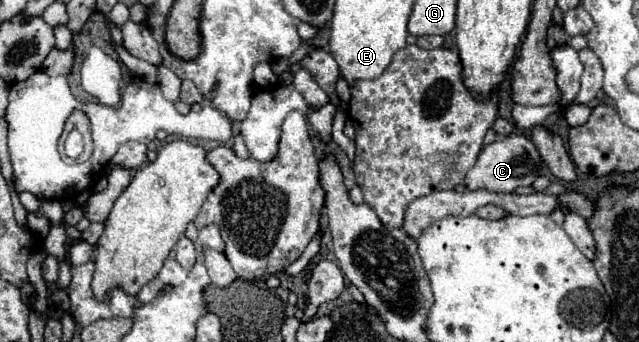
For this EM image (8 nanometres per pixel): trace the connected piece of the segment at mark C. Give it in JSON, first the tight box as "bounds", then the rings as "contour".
{"bounds":[464,134,542,192],"contour":[[[510,134],[504,140],[492,142],[482,148],[478,162],[468,170],[464,184],[468,190],[490,190],[490,192],[514,192],[518,186],[530,186],[540,170],[542,158],[530,138],[524,134]]]}

